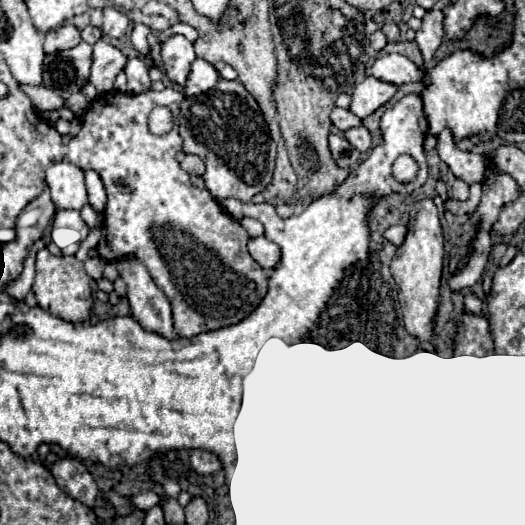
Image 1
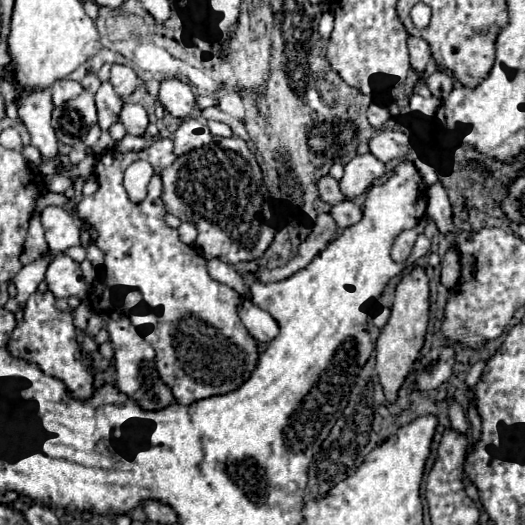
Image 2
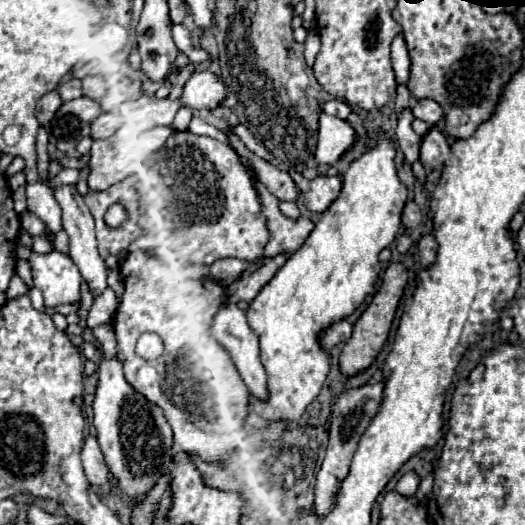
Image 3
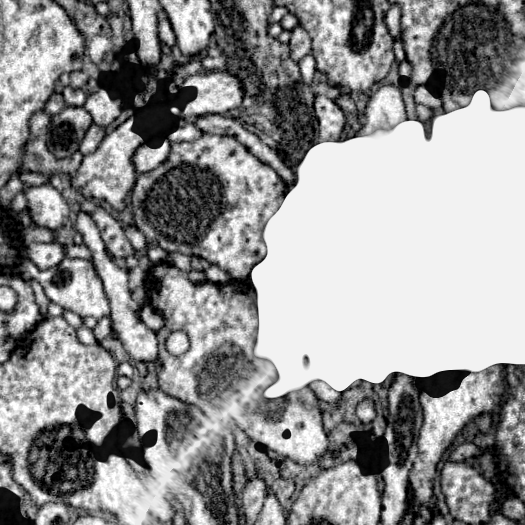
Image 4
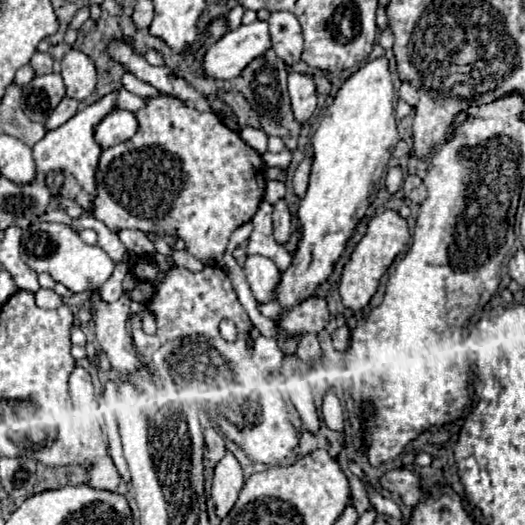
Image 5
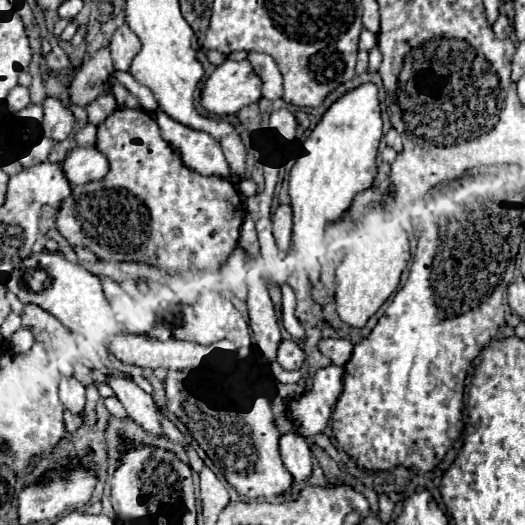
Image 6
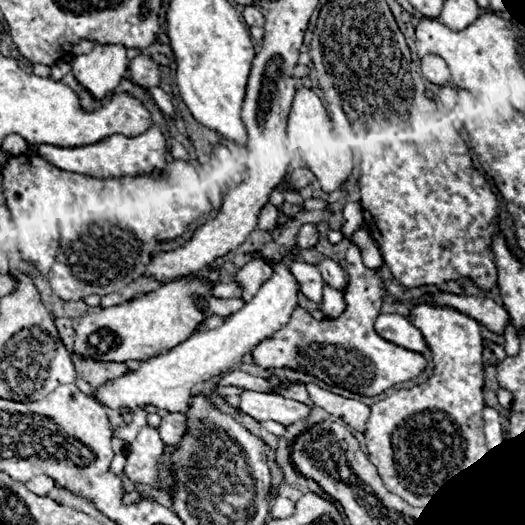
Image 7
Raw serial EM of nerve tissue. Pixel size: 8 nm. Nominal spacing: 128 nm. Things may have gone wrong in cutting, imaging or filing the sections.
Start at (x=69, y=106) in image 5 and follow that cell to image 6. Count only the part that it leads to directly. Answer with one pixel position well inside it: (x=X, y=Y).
(x=38, y=154)

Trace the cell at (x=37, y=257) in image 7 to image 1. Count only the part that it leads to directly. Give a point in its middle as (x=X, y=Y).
(x=205, y=78)

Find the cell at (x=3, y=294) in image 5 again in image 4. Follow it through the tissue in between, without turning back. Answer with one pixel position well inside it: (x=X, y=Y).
(x=3, y=326)

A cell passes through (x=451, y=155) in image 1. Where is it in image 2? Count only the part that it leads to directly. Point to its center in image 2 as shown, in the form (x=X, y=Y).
(x=439, y=209)

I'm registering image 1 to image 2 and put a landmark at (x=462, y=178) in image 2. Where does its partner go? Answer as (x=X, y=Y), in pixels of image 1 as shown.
(x=460, y=93)

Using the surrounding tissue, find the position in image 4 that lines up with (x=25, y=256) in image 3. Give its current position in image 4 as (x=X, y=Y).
(x=41, y=270)

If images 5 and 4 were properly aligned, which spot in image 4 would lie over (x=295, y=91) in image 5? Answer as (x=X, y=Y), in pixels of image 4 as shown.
(x=315, y=110)

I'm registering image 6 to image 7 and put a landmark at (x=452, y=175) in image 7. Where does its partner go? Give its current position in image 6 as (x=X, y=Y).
(x=444, y=379)

